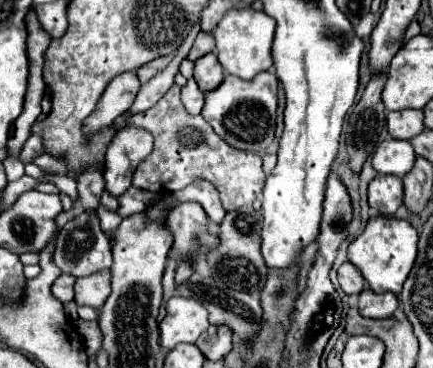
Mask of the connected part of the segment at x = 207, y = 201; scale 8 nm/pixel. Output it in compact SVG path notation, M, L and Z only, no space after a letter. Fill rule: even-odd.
M196 179L194 183L190 183L188 187L184 187L182 191L178 193L172 193L180 203L184 201L196 201L204 207L206 215L214 221L214 223L220 223L226 215L222 203L220 203L220 197L218 197L218 191L214 185L210 185L206 179Z

